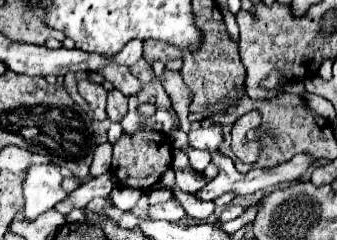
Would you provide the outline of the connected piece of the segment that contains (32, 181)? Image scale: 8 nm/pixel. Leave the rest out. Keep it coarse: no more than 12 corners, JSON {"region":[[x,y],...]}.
{"region":[[30,164],[24,214],[34,220],[66,198],[56,164]]}

